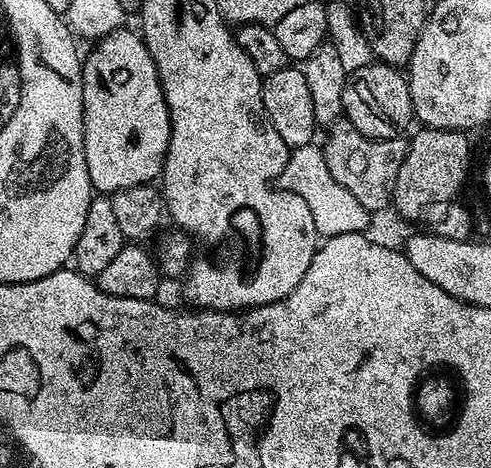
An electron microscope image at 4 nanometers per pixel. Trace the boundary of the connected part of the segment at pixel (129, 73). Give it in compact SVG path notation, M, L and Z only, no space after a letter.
M119 27L112 33L106 34L97 42L98 45L90 54L85 54L82 63L82 102L84 103L84 159L88 163L88 175L90 176L90 184L99 194L113 195L119 193L121 189L128 187L136 187L137 185L148 185L159 180L162 172L162 164L166 158L168 151L168 143L170 142L170 112L168 111L168 103L164 99L164 91L162 85L158 81L158 72L156 71L156 63L152 63L152 55L148 51L145 41L137 32L134 33L127 27Z

